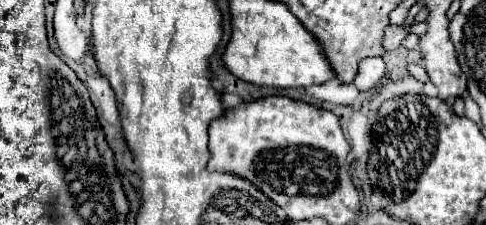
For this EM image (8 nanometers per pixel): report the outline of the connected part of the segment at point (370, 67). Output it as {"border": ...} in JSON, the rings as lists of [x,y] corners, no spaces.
{"border":[[[368,57],[368,59],[362,61],[362,67],[358,69],[354,83],[362,93],[370,93],[380,85],[384,73],[386,73],[384,61],[378,59],[378,57]]]}

